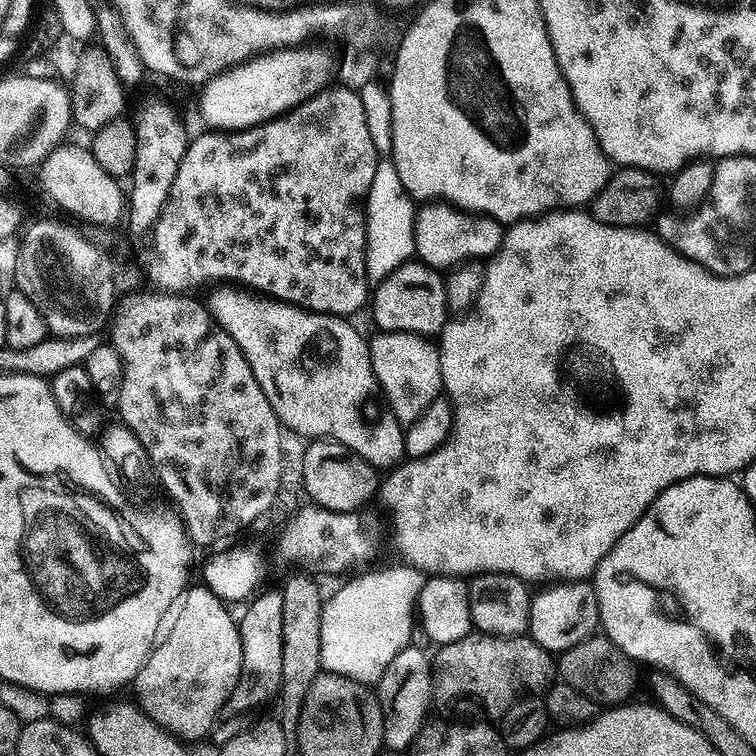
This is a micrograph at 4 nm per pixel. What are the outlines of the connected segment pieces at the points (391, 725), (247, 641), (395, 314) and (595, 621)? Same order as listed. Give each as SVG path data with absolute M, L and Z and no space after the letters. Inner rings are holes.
M409 646L402 649L398 654L394 654L394 662L386 666L382 678L378 681L378 699L380 708L384 712L384 748L400 752L411 749L416 743L420 732L429 723L428 711L434 708L434 697L432 695L432 660L420 648Z
M261 591L247 601L244 617L239 617L242 638L242 670L230 698L226 698L223 715L244 716L263 704L277 699L282 682L282 592Z
M419 262L398 266L394 274L375 285L370 296L371 308L372 320L381 332L413 332L432 338L441 332L450 319L446 306L444 276L437 269Z
M587 579L561 580L549 584L552 584L549 588L542 589L540 593L537 591L533 595L527 635L531 636L534 642L538 642L538 646L542 646L548 652L559 654L565 652L570 646L582 642L600 628L600 611L598 610L595 587Z

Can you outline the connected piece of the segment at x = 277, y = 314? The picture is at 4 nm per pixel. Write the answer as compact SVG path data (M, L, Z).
M236 286L217 288L220 289L206 300L206 307L216 325L238 342L246 362L250 362L250 370L254 370L254 378L258 378L258 386L262 386L262 394L266 394L266 402L270 402L274 414L287 431L289 428L307 438L337 440L378 470L391 469L405 459L405 425L400 424L396 416L385 414L373 424L364 421L364 403L372 391L377 391L378 385L370 362L368 340L351 324L351 319L325 312L308 312Z

